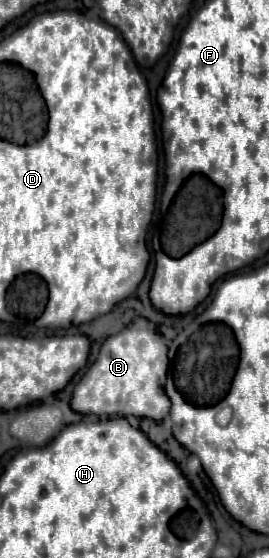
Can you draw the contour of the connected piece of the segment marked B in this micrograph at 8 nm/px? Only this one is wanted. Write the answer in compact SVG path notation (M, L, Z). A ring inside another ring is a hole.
M136 318L126 330L110 336L98 354L98 360L90 366L90 370L76 384L70 406L74 412L84 416L136 416L148 420L164 420L170 410L170 400L162 392L162 384L166 382L168 356L166 344L156 330L148 328L150 324L144 318ZM168 408L168 410L166 410Z

